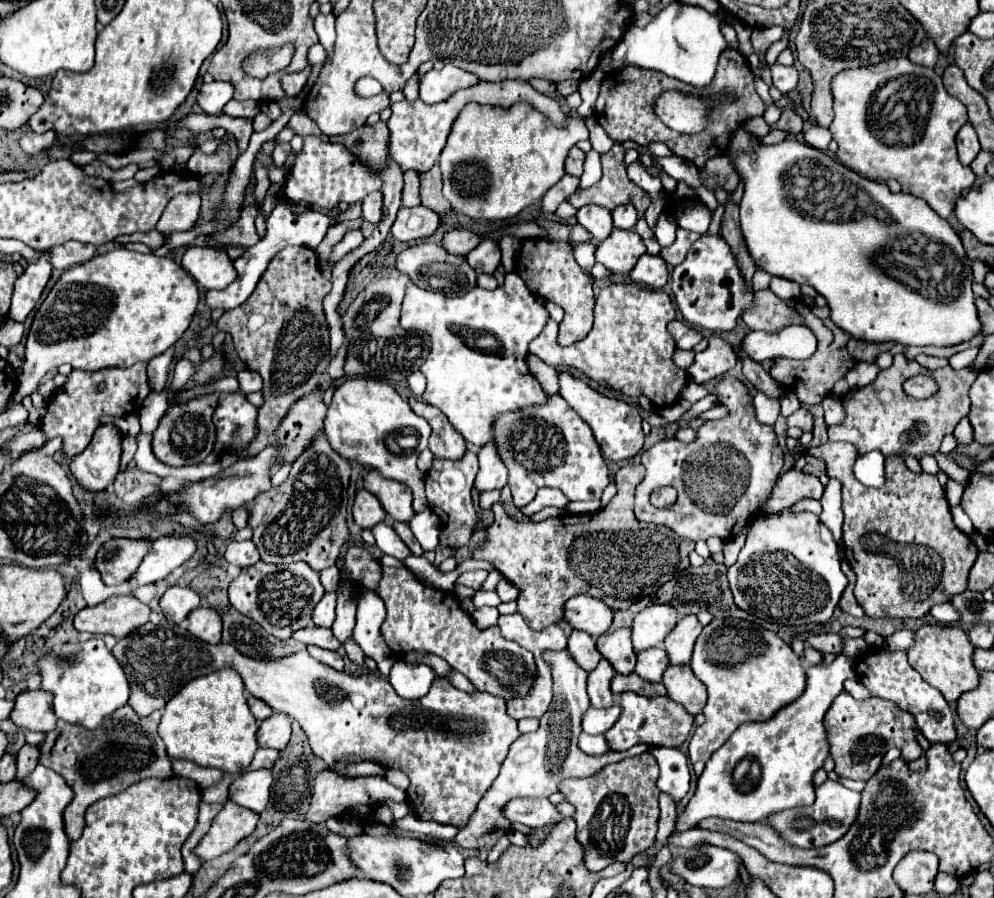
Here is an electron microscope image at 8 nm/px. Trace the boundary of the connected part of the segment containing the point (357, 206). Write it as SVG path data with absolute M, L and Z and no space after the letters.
M357 202L345 212L341 212L339 216L337 216L333 220L332 224L336 225L339 224L339 222L343 222L345 220L354 220L361 217L362 216L361 204L362 202Z

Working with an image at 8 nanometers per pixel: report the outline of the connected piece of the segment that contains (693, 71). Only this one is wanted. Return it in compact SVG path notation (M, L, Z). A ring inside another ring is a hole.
M683 2L667 4L645 28L629 26L621 42L611 52L611 62L599 66L603 74L621 70L625 66L635 66L643 70L663 72L669 78L677 78L685 84L703 88L711 84L717 68L719 54L727 48L727 42L721 34L725 16L721 12L707 12L701 6L691 6Z

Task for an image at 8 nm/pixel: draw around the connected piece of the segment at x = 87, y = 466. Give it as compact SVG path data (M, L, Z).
M105 424L95 430L91 444L79 456L75 456L71 464L71 472L83 488L101 492L113 484L123 452L121 440L123 436L113 424Z

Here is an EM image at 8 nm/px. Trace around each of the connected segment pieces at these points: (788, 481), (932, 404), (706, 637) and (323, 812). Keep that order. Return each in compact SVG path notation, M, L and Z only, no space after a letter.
M791 468L789 472L777 478L775 488L771 490L771 496L761 504L759 510L763 514L775 514L797 504L803 498L819 500L821 494L823 494L823 484L819 482L819 478Z
M895 354L893 366L881 370L875 382L847 392L843 396L843 408L847 412L847 418L841 426L829 428L829 440L851 442L857 446L861 456L871 450L879 450L885 456L911 454L915 458L923 454L935 454L945 432L951 432L955 424L969 414L967 392L975 382L977 372L971 368L953 370L949 366L935 372L927 372L939 382L939 394L929 400L915 400L909 398L901 386L907 378L911 378L911 374L917 374L917 368L919 364L915 360L907 362L903 354Z
M737 618L713 620L711 624L707 624L695 642L695 650L689 666L695 672L695 676L707 686L707 694L709 694L707 706L703 708L707 720L703 726L697 727L689 742L688 757L691 764L699 761L707 762L711 754L717 748L721 748L743 722L769 720L777 710L797 700L805 690L805 670L801 666L801 658L791 650L791 646L785 644L775 632L759 630L753 624Z
M325 770L313 780L313 796L311 796L311 804L309 804L309 810L307 810L305 818L309 822L325 822L327 818L339 816L339 814L343 814L345 810L349 810L351 806L357 806L357 804L373 806L375 802L381 804L381 800L387 800L387 798L405 800L405 796L407 796L405 790L395 788L383 776L359 776L359 778L349 780L349 778L341 778L341 776L333 774L331 770Z

